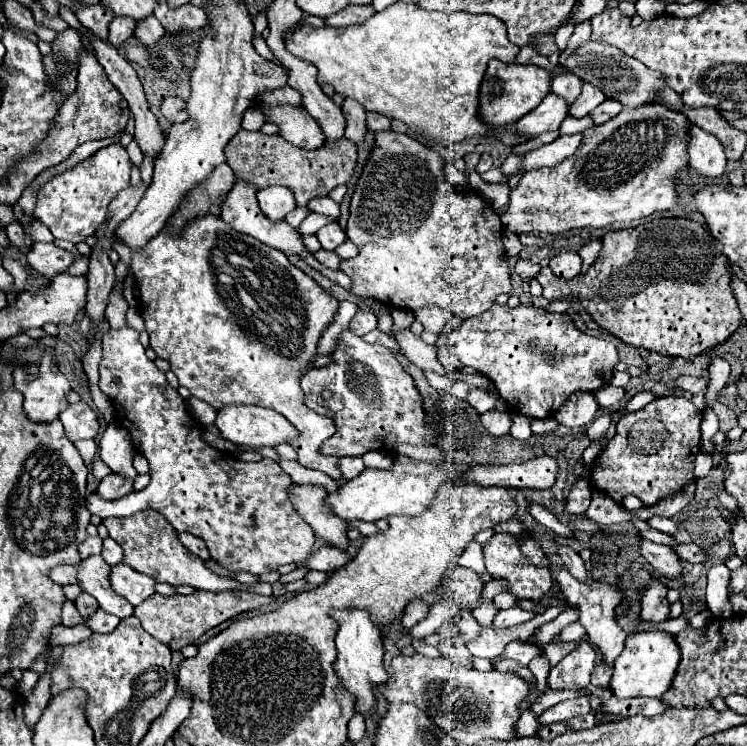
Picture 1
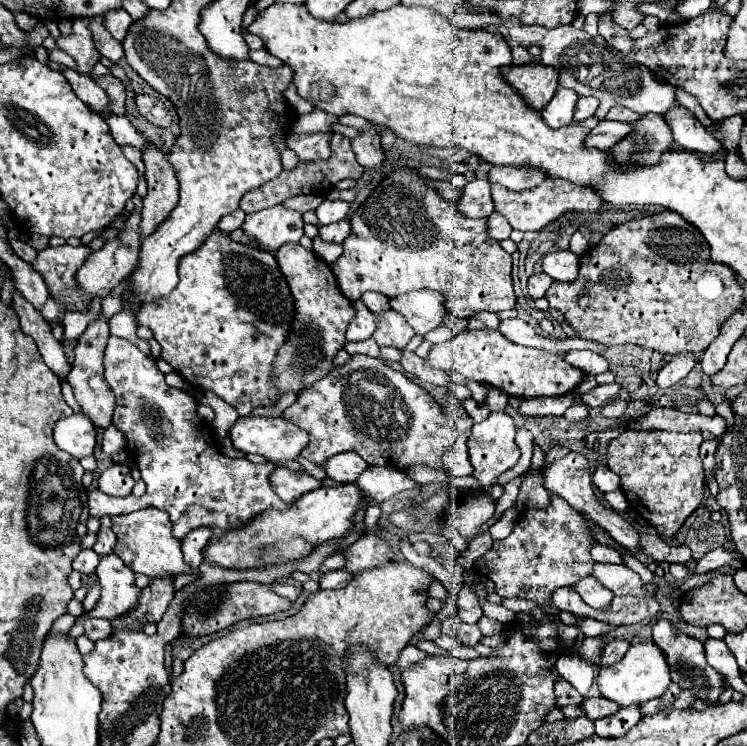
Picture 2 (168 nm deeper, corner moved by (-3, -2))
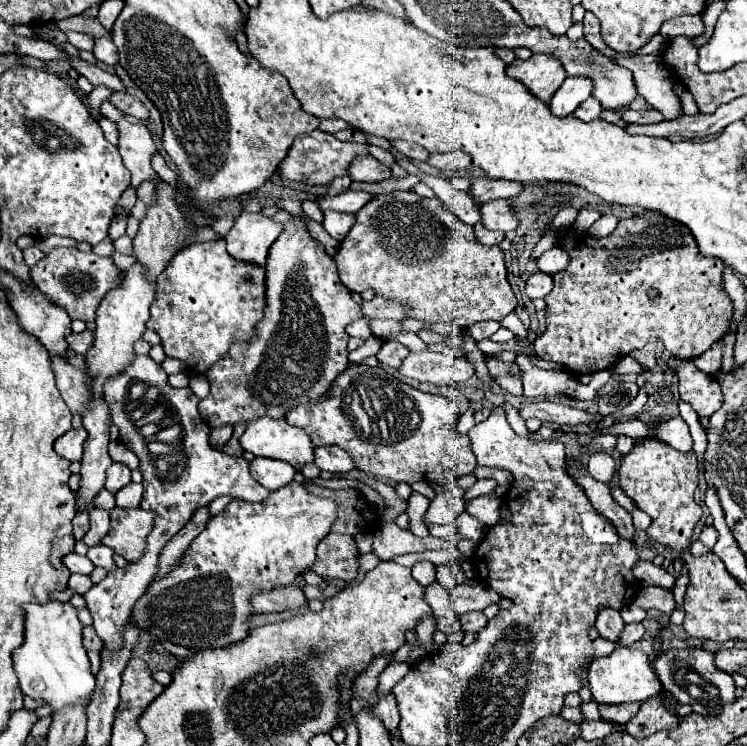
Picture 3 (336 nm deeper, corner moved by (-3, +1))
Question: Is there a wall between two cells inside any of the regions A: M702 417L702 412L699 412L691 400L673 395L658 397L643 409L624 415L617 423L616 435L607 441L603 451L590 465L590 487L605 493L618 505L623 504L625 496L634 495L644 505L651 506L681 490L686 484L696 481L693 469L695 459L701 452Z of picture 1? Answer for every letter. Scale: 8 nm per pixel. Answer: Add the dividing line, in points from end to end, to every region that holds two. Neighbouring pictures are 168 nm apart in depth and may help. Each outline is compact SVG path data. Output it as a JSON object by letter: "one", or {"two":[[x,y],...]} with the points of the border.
{"A":"one"}

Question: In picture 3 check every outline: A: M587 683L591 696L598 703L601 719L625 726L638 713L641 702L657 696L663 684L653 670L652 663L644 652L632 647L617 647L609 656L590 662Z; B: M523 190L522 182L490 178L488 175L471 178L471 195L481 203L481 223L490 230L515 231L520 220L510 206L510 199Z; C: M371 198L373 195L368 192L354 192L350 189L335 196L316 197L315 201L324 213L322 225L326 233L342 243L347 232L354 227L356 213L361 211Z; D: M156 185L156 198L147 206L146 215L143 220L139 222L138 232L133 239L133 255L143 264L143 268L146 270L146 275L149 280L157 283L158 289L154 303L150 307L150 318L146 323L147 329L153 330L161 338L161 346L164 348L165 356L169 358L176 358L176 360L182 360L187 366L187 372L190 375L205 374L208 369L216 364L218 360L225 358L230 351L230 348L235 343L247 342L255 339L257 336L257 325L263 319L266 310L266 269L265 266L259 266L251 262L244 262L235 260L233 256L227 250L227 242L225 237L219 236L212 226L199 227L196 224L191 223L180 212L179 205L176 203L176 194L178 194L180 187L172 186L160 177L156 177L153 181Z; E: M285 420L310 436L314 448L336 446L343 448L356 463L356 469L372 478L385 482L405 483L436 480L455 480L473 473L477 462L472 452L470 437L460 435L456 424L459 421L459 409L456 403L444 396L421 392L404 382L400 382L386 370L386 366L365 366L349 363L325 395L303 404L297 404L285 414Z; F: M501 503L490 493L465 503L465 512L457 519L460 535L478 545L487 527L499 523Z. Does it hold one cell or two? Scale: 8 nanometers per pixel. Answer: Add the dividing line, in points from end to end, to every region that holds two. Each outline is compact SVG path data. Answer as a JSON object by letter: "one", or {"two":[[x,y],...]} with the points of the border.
{"A":{"two":[[640,703],[601,703],[599,705]]},"B":{"two":[[509,199],[497,197],[481,204]]},"C":{"two":[[323,212],[333,210],[355,214]]},"D":{"two":[[221,237],[215,240],[189,243],[182,247],[167,262],[155,281]]},"E":"one","F":{"two":[[465,511],[476,517],[487,526]]}}

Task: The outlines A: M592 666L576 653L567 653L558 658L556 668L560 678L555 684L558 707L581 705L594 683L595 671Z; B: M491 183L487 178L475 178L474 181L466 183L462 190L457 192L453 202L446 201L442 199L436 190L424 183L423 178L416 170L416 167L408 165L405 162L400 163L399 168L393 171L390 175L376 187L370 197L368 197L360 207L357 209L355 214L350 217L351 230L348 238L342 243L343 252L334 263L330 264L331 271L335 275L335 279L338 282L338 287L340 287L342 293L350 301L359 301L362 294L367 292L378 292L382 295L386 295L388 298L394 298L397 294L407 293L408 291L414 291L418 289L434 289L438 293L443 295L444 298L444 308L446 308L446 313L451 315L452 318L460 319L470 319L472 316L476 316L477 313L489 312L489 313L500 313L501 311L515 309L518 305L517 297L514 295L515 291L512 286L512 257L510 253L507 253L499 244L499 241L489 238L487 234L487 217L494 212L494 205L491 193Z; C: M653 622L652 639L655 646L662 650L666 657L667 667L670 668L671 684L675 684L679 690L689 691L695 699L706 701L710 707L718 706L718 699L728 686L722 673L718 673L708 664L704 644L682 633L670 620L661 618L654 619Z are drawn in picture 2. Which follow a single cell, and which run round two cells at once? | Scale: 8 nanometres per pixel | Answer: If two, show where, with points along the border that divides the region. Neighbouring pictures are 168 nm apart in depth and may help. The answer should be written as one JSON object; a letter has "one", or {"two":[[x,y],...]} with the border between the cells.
{"A":{"two":[[560,677],[567,680],[584,697]]},"B":{"two":[[453,202],[455,208],[462,214],[470,218],[486,220]]},"C":"one"}

